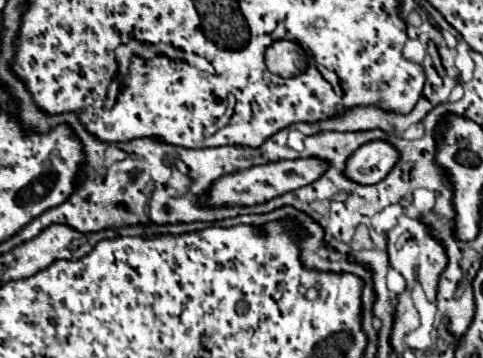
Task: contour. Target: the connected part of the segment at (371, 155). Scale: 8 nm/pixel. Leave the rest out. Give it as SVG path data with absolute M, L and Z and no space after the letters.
M366 142L348 158L346 176L358 184L376 184L396 166L398 158L400 152L390 142Z

